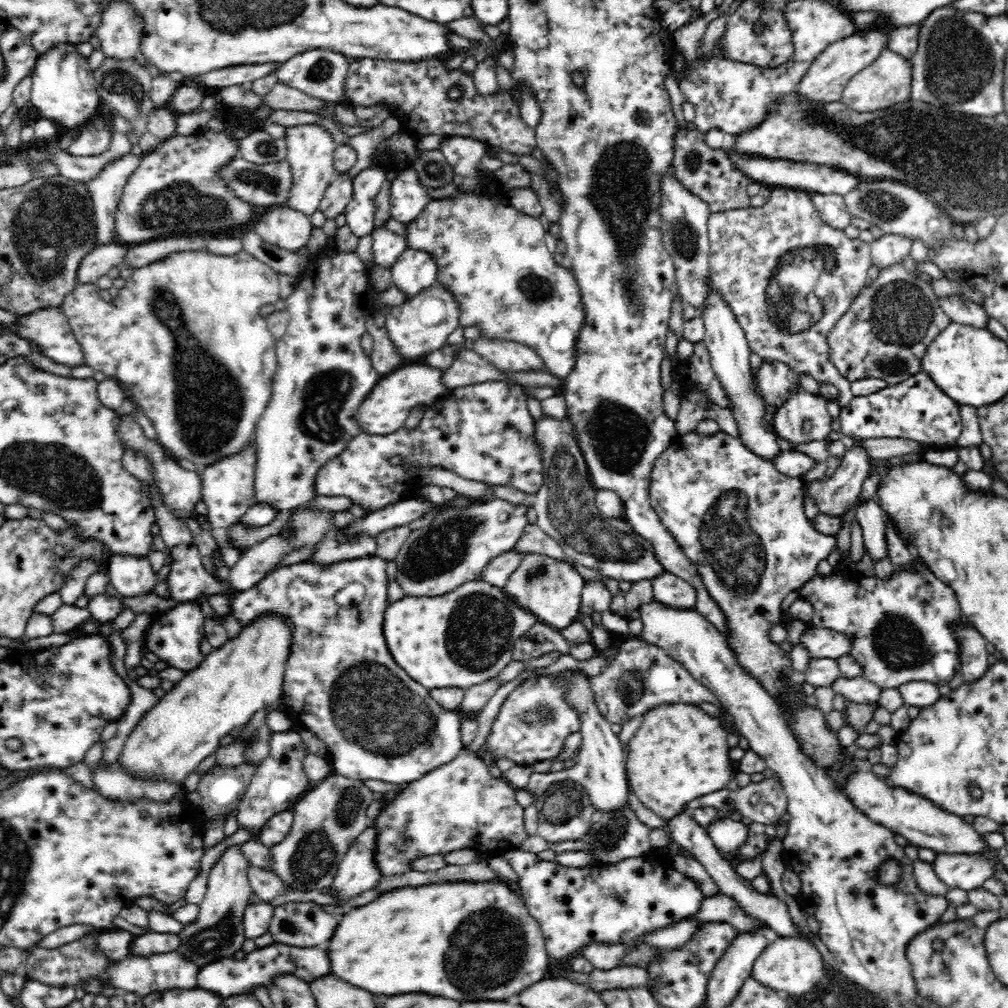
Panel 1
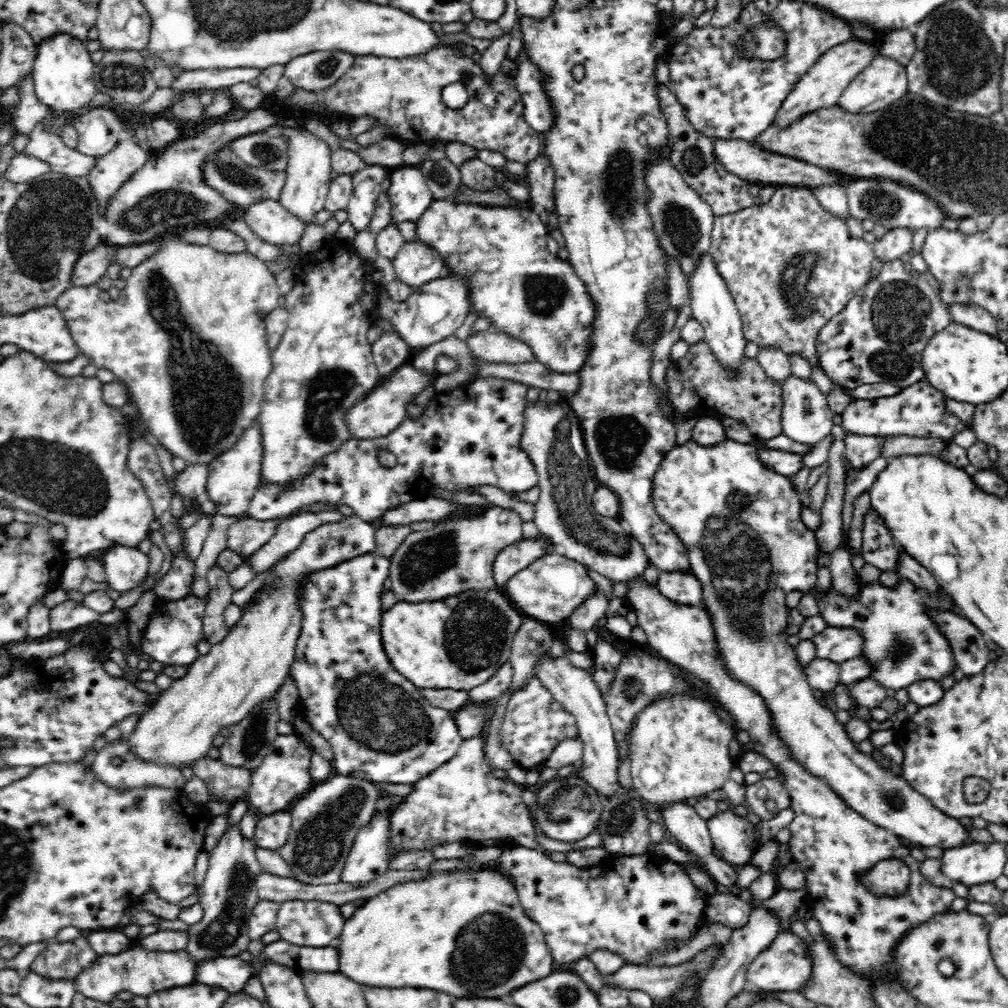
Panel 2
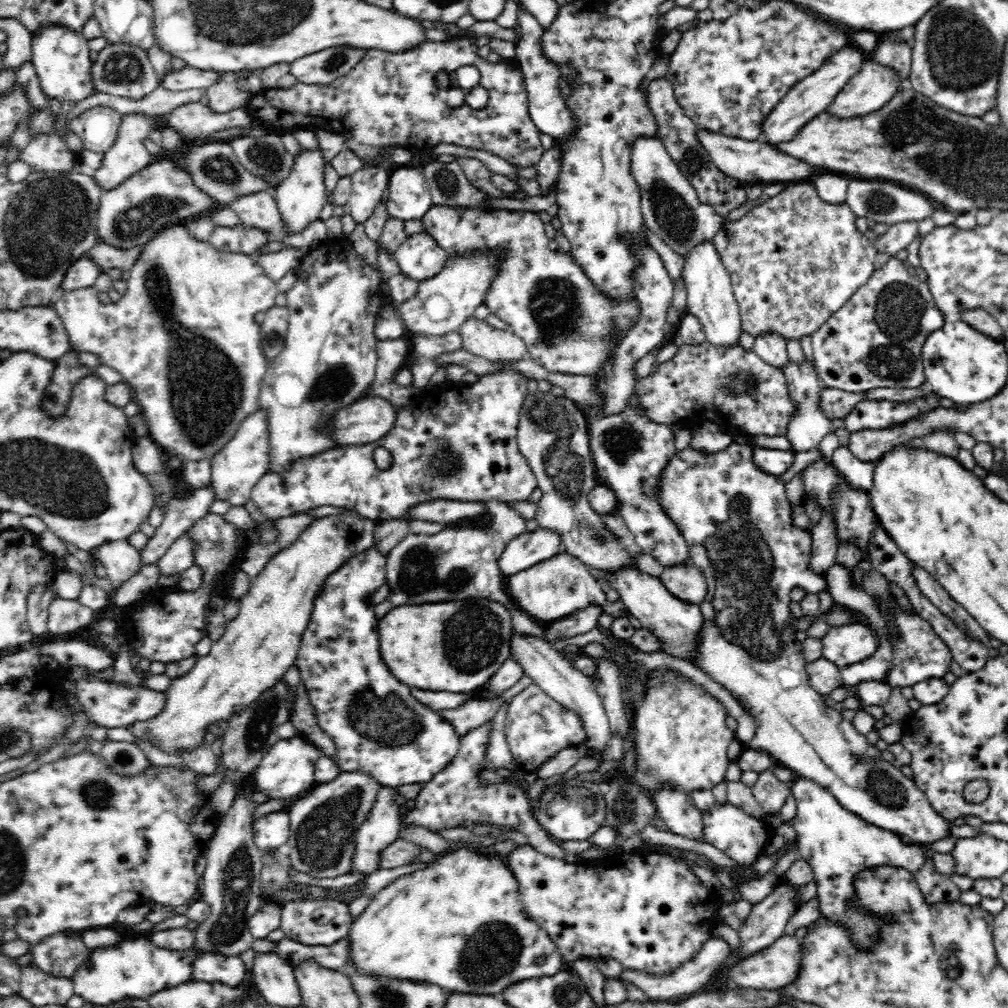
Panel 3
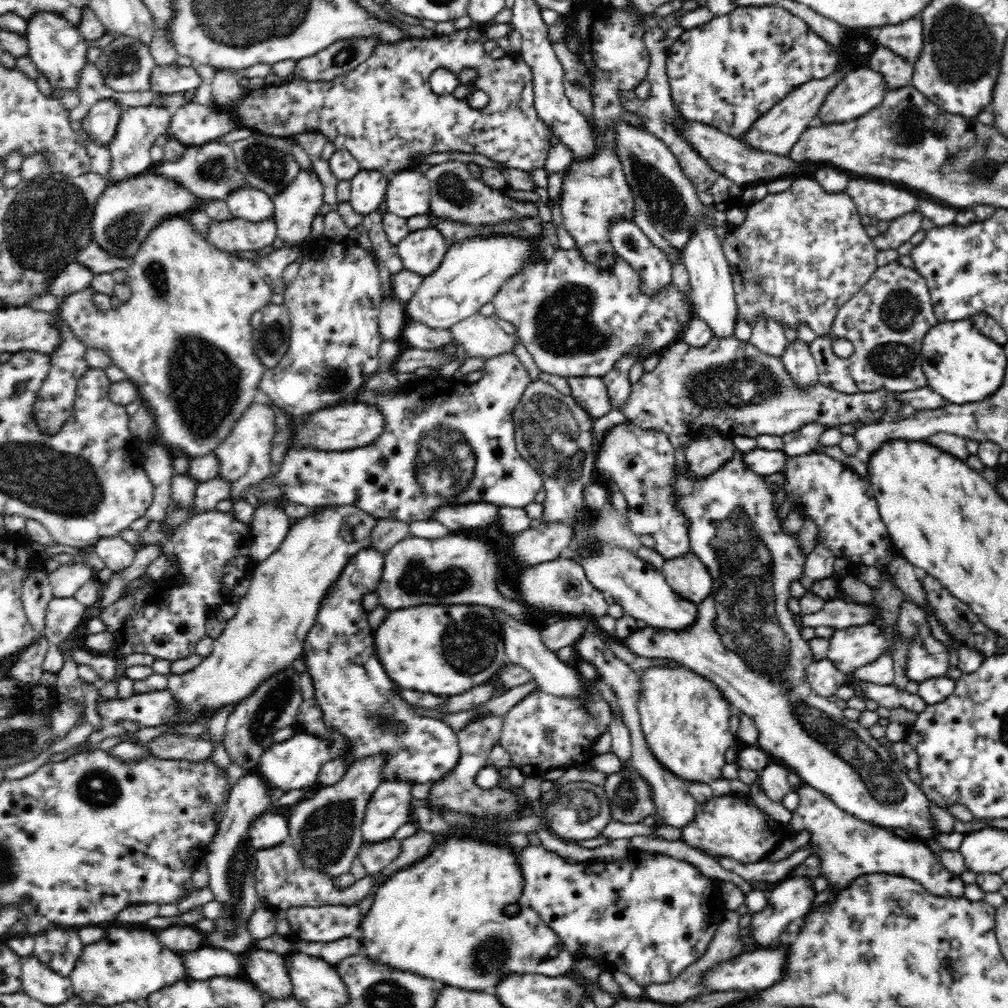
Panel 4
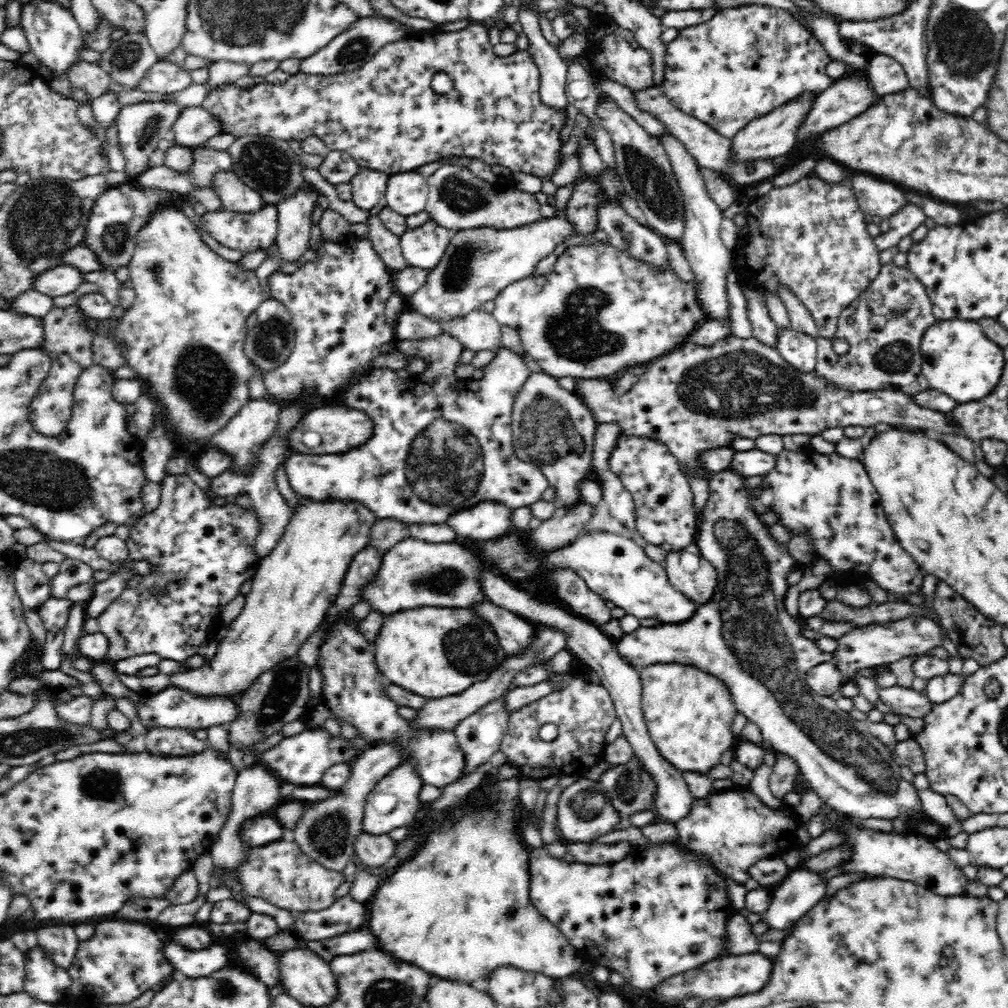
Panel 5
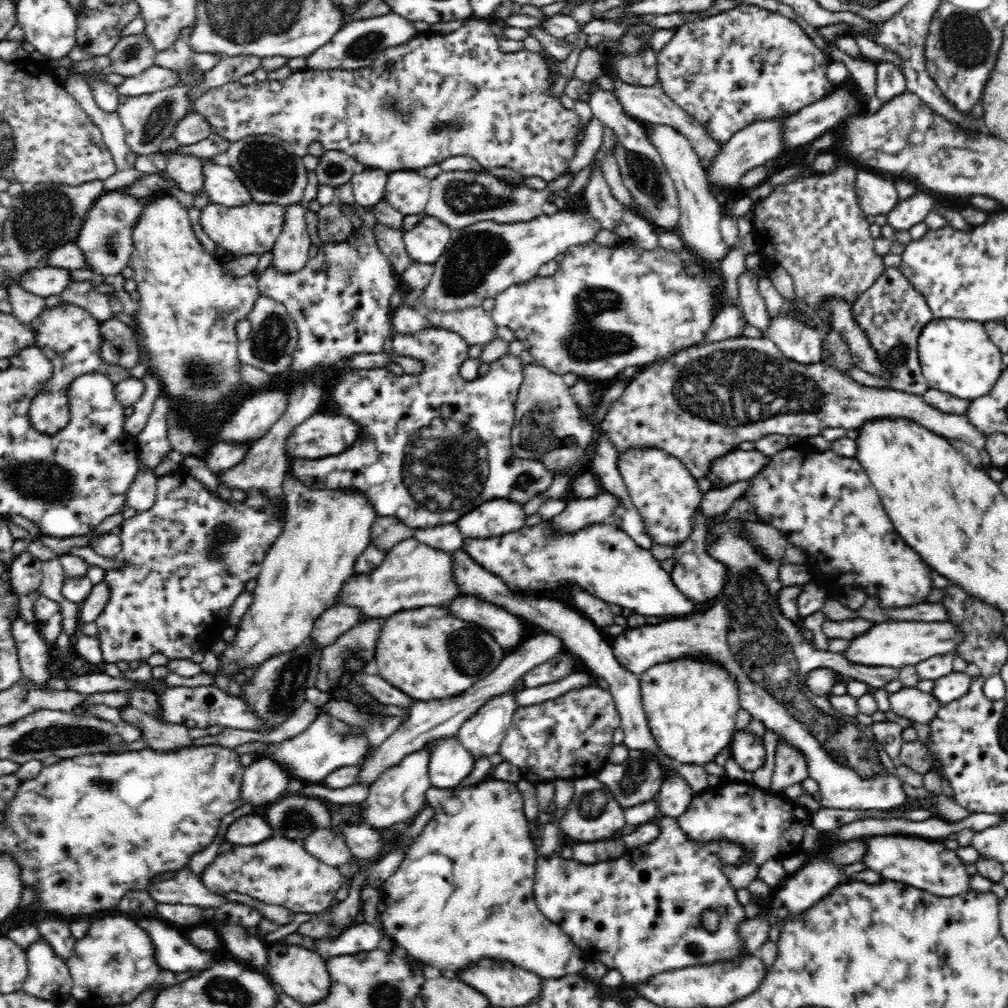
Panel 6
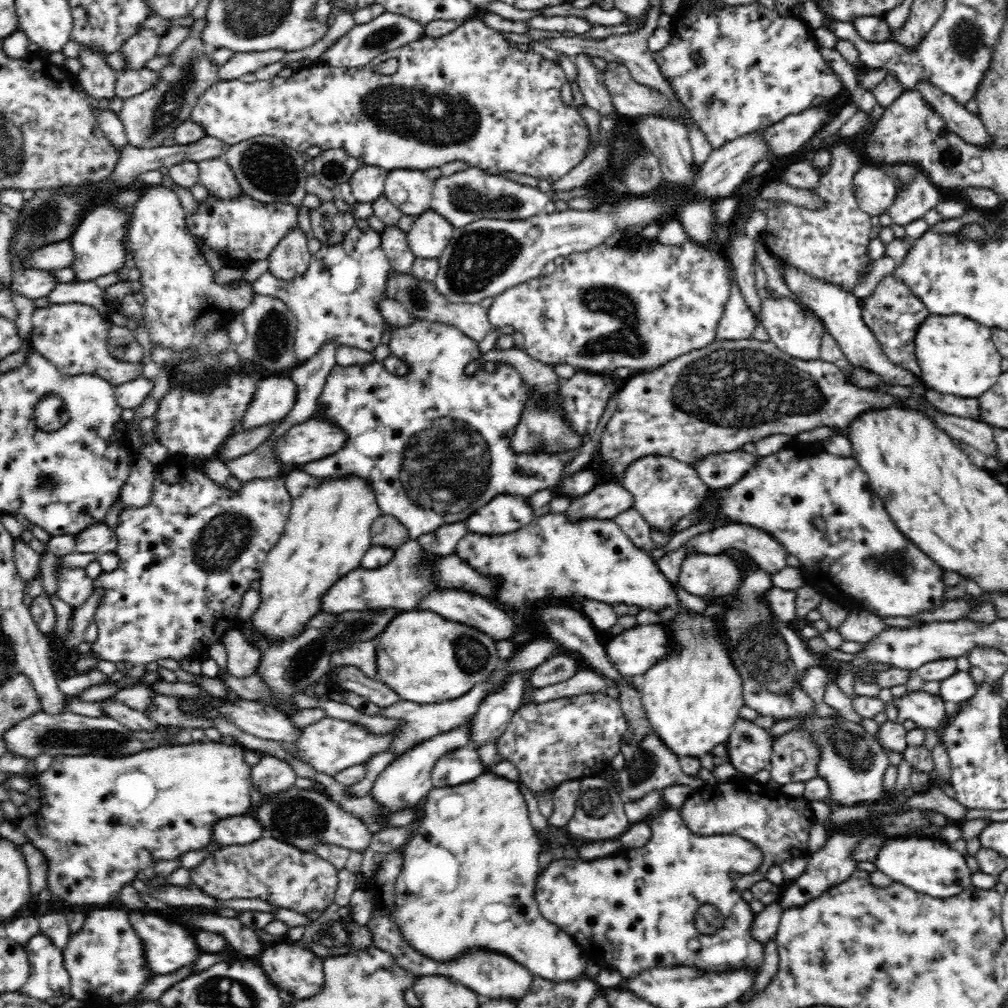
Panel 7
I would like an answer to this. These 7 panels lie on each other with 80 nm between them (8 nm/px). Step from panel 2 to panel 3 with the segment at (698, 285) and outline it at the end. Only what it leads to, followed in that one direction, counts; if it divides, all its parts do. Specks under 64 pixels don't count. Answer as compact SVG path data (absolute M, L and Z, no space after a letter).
M714 241L700 242L686 256L683 266L683 279L687 290L687 314L696 316L702 323L708 342L716 346L736 344L742 332L741 315L731 285L730 274L726 270Z

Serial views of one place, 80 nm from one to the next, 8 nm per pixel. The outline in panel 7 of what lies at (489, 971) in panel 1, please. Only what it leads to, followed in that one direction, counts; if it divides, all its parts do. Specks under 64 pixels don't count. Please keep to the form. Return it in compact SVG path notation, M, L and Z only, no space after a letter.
M485 771L468 782L462 782L458 786L445 788L434 788L428 792L426 799L421 804L419 811L421 822L419 829L414 836L408 841L404 849L404 862L402 870L396 879L396 898L391 914L397 922L399 929L402 930L404 939L413 946L417 952L425 954L434 960L440 962L448 962L464 952L476 950L476 948L485 948L486 950L495 950L502 954L507 954L513 958L518 964L525 966L533 975L554 981L568 982L580 979L586 974L586 963L588 958L583 954L583 950L576 942L556 924L546 920L538 908L535 899L535 886L538 877L538 856L542 853L542 842L538 838L538 831L532 826L530 815L528 812L528 804L524 795L522 795L521 783L512 781L496 775L492 771Z

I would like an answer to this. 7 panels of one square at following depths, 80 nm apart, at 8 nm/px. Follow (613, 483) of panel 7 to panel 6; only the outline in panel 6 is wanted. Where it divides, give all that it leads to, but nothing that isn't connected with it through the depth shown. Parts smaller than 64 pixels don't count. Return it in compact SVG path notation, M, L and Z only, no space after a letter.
M602 490L594 498L577 498L567 502L566 508L551 519L551 522L553 522L553 528L558 532L576 532L576 530L580 530L580 528L584 528L588 524L602 523L605 518L612 517L620 503L621 498L619 496Z

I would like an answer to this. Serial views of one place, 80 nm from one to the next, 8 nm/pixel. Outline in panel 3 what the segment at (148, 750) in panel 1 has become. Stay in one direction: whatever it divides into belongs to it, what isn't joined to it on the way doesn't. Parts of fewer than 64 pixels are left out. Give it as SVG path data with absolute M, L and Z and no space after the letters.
M354 511L314 518L300 536L280 552L276 552L258 576L251 577L248 592L239 599L238 614L227 621L220 640L211 644L209 655L199 657L196 665L188 674L172 678L170 687L165 691L166 705L161 713L148 722L134 722L128 731L136 738L152 740L160 750L174 754L176 750L188 750L204 744L204 735L209 724L227 722L238 710L252 705L264 690L271 688L285 676L295 664L301 645L301 638L307 629L313 611L314 601L321 592L324 581L334 574L349 558L373 548L374 529L377 522L358 516Z

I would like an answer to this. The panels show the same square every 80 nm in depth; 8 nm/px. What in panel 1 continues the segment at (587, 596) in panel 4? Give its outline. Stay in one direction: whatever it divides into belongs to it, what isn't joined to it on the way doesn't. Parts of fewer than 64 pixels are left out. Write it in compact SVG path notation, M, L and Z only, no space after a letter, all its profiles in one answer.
M528 553L508 577L503 591L520 607L536 615L542 623L559 629L574 623L586 580L570 562L545 554Z

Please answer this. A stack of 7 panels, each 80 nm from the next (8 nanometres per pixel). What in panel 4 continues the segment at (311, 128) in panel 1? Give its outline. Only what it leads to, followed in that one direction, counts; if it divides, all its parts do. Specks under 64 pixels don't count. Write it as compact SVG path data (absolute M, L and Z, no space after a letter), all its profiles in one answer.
M300 171L290 186L282 194L271 198L274 204L274 220L277 225L277 237L284 241L284 248L303 248L309 239L312 230L312 222L324 201L324 186L317 174Z

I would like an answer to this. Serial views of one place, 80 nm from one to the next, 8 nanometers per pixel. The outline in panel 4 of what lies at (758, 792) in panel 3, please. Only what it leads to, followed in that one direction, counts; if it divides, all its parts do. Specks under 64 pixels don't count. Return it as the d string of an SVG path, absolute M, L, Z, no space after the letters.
M772 760L759 773L762 789L771 801L782 802L789 793L795 792L795 788L788 781L788 775L792 772L786 763Z

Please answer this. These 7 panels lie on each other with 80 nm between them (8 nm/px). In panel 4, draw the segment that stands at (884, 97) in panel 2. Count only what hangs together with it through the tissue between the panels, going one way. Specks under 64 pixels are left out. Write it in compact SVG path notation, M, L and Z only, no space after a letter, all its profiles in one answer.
M870 67L848 71L826 94L812 125L843 123L870 112L887 94L884 86L882 75Z

